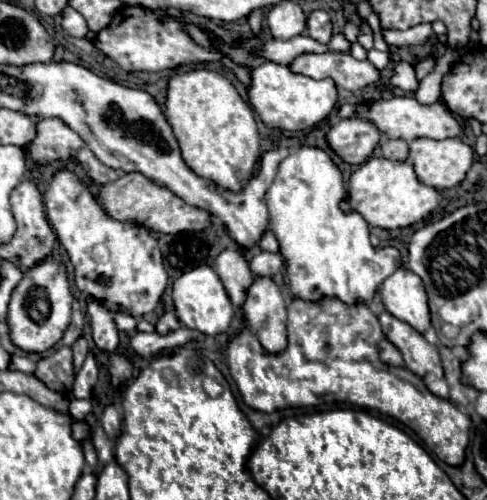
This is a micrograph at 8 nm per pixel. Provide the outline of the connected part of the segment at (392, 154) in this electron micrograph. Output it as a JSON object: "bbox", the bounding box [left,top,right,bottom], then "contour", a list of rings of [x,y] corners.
{"bbox":[381,140,409,160],"contour":[[[383,140],[381,150],[389,160],[407,160],[409,156],[409,146],[405,140]]]}

